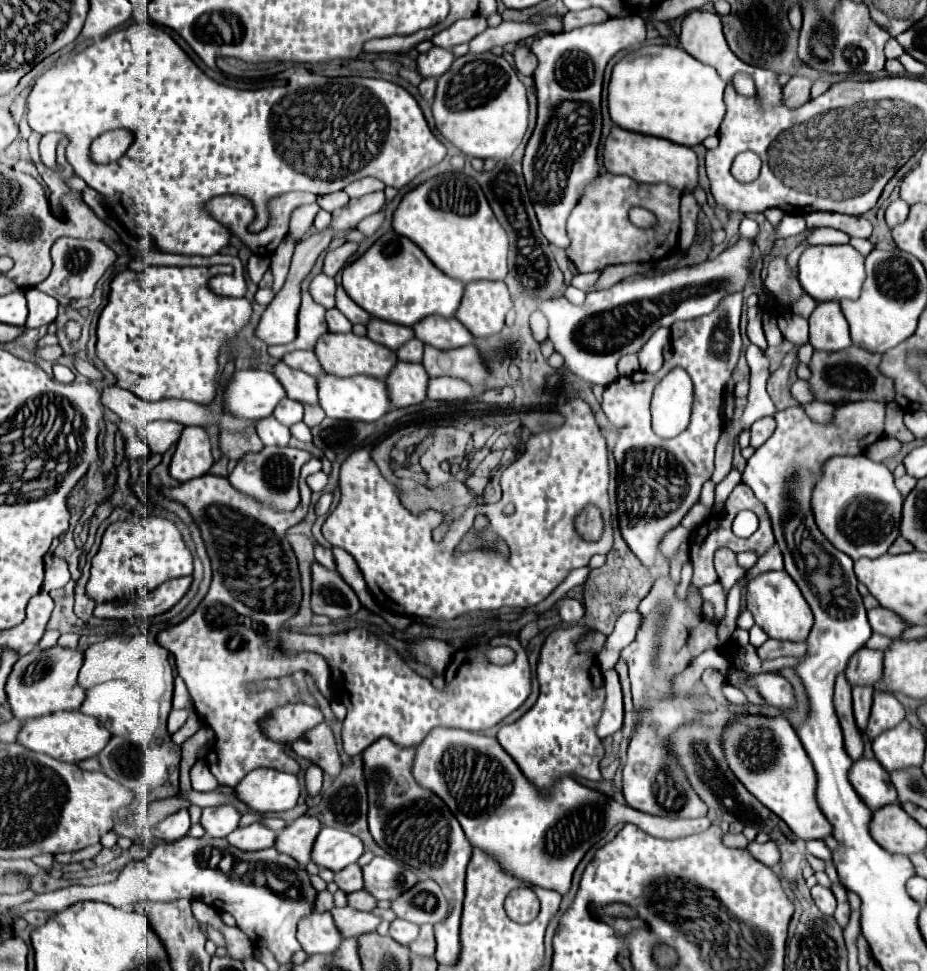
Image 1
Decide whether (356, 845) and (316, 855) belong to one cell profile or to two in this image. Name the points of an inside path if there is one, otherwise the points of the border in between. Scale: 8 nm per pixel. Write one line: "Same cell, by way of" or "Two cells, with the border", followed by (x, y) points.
Same cell, by way of (336, 863)

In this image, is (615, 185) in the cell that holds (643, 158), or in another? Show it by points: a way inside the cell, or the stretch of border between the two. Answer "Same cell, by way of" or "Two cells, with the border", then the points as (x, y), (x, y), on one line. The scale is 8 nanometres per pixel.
Two cells, with the border (607, 172), (610, 172), (612, 175), (629, 176), (635, 182), (643, 184), (668, 184), (670, 187), (678, 188), (678, 191), (682, 193)

